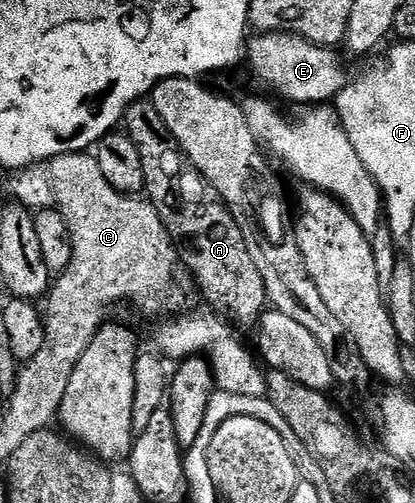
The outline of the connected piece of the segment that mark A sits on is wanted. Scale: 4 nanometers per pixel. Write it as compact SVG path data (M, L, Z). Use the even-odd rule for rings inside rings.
M143 98L130 104L123 116L123 125L127 135L136 144L143 163L143 191L146 198L160 215L161 224L168 230L175 243L181 246L180 259L183 267L189 275L192 274L201 296L208 302L207 307L234 324L250 318L259 319L268 304L263 278L260 270L252 264L240 226L232 217L227 204L223 202L221 194L191 166L179 144L172 138L168 126L160 118L160 114L156 113L153 101Z

